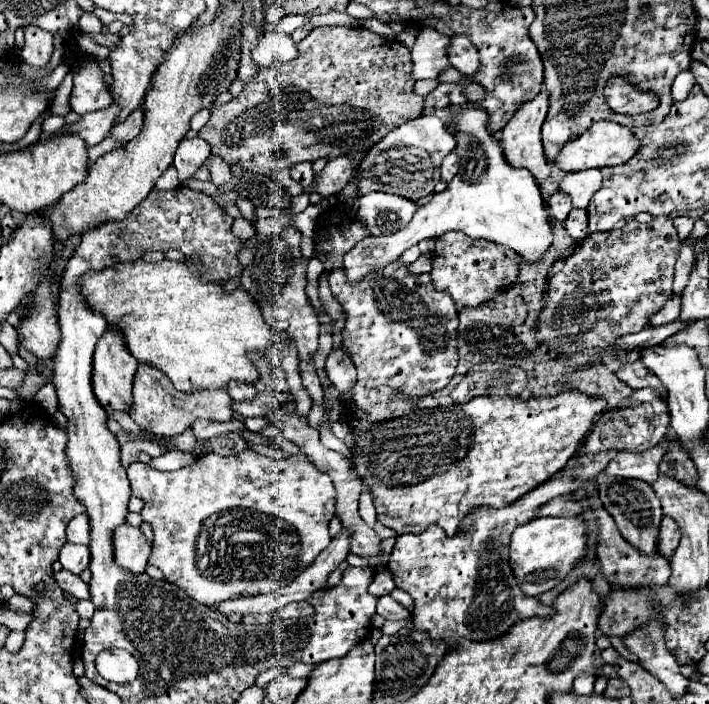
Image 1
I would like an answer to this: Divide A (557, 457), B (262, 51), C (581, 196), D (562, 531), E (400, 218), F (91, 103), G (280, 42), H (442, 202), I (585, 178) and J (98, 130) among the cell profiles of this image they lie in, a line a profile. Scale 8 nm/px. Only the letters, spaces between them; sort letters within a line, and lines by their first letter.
A
B G
C I
D
E
F
H
J

